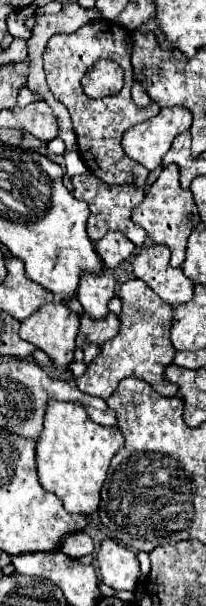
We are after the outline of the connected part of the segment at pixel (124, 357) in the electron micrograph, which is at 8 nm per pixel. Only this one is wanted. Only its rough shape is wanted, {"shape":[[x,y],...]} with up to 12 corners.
{"shape":[[139,279],[121,285],[121,329],[75,380],[105,399],[121,379],[159,395],[175,357],[173,307]]}

